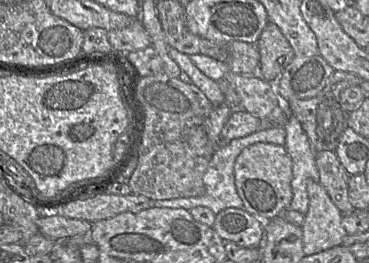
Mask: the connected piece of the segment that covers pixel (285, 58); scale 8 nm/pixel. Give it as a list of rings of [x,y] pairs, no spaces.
[[[268,22],[256,45],[260,53],[258,75],[270,83],[276,83],[294,59],[294,50],[280,28],[272,22]]]

